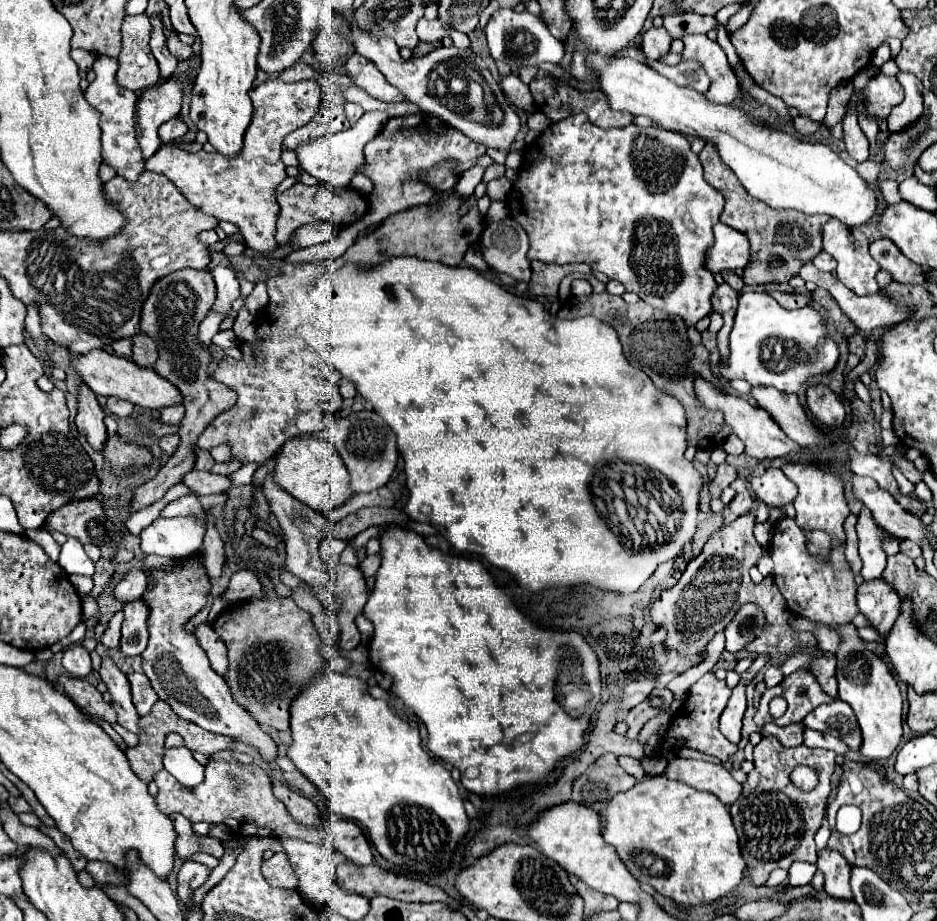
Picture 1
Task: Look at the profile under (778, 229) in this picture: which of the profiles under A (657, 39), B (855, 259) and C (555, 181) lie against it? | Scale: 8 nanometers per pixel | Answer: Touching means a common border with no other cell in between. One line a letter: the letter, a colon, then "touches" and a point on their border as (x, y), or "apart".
A: apart
B: touches (822, 232)
C: touches (712, 186)

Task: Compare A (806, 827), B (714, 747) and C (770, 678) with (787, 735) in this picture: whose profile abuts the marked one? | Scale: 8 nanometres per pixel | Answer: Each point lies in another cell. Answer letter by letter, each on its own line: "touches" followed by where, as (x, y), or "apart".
A: touches (780, 742)
B: apart
C: apart

